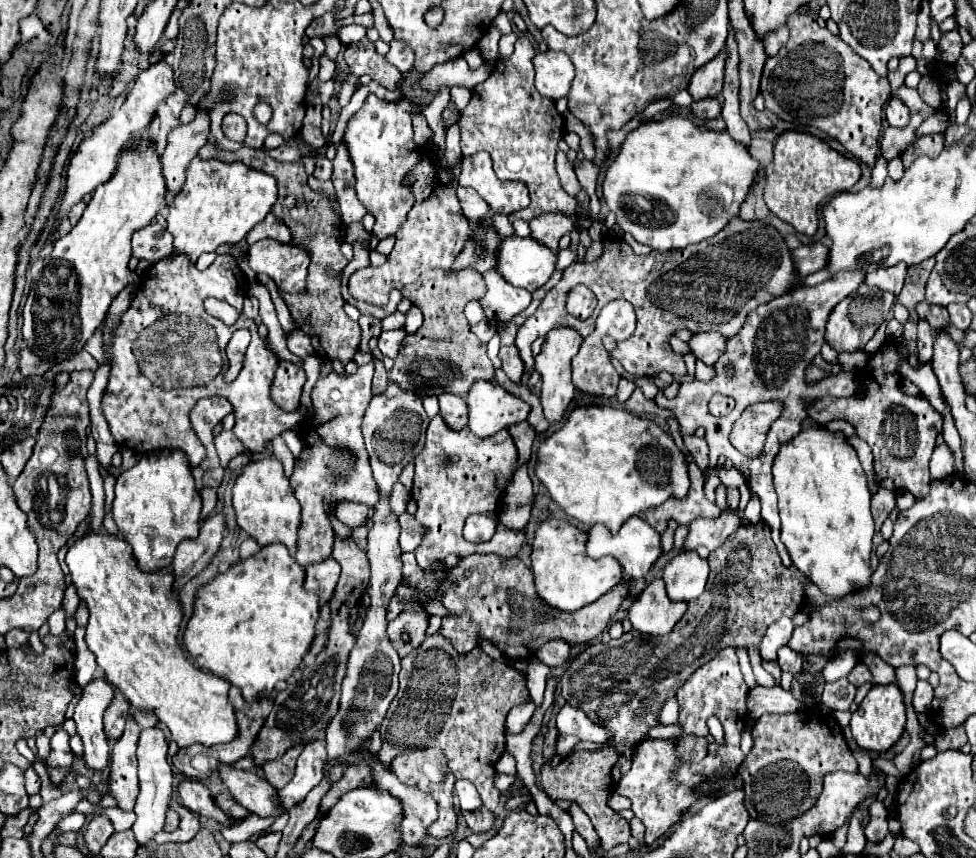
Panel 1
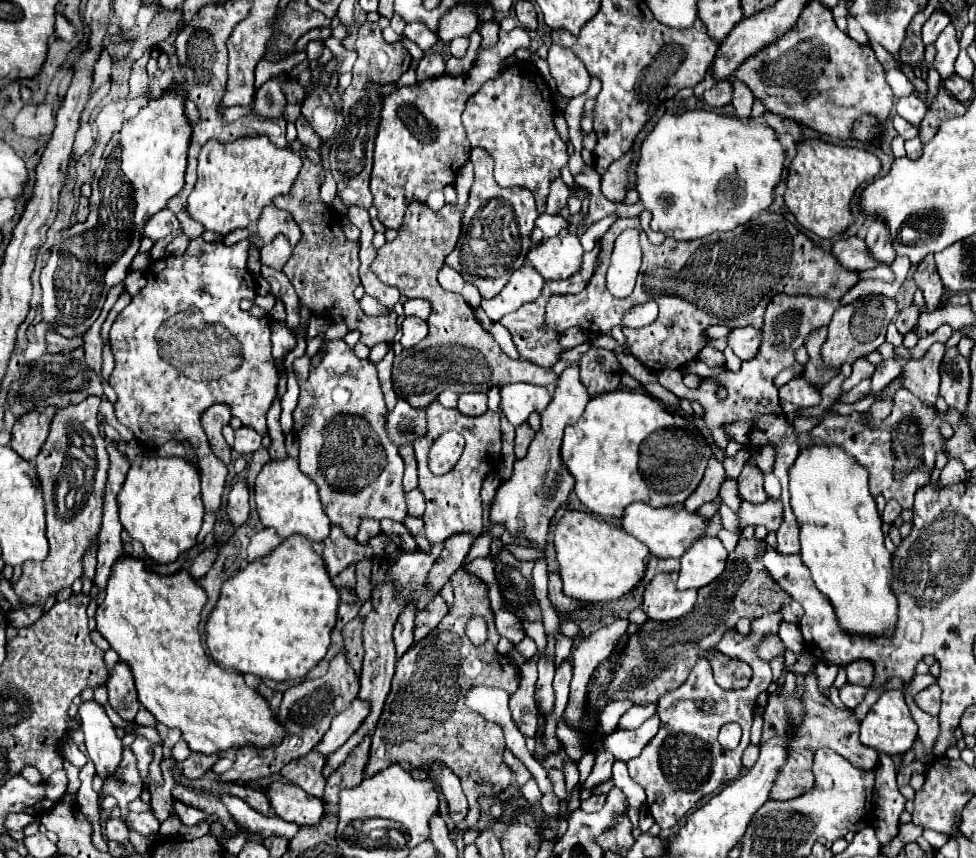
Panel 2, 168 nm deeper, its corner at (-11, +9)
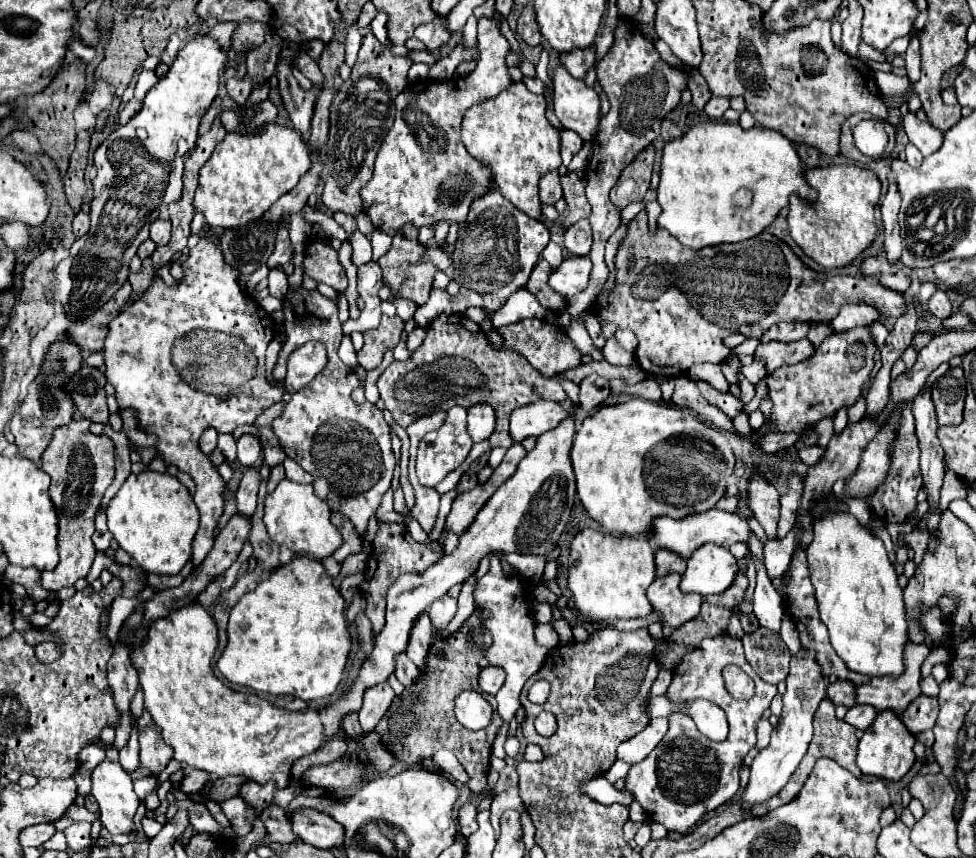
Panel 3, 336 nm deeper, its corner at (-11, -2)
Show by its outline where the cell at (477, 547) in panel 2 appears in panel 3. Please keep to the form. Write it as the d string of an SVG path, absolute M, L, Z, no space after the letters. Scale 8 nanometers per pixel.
M471 576L469 580L463 582L461 594L459 594L459 610L453 616L451 624L447 624L445 630L437 632L437 638L447 638L451 634L457 634L457 630L461 630L463 622L473 614L473 586L475 586L475 576Z

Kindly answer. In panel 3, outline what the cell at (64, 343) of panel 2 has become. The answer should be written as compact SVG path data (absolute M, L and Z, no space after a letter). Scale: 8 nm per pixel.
M127 280L99 310L95 310L87 318L83 318L81 324L75 324L71 328L69 336L73 340L77 340L77 344L81 346L85 356L91 354L91 352L101 352L103 350L103 340L107 336L107 326L119 314L119 306L125 304L129 300L129 296L131 296L131 284Z

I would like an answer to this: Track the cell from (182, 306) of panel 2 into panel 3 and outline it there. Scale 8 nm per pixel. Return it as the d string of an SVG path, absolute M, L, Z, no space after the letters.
M199 240L199 244L189 252L189 260L183 264L183 272L185 272L185 278L179 280L177 286L173 288L167 288L165 282L161 278L157 278L153 282L153 286L131 306L127 308L125 312L121 312L117 318L111 320L109 324L109 334L105 338L105 348L103 348L103 354L105 354L105 376L107 376L107 382L115 388L115 398L117 398L117 404L119 408L135 408L139 412L139 428L147 434L155 434L159 438L157 442L157 450L161 452L161 456L165 458L167 464L173 464L177 466L181 472L187 472L195 486L197 486L197 492L195 492L195 504L199 508L199 514L201 514L201 522L199 522L199 530L195 534L195 540L193 540L193 570L205 560L205 556L209 554L209 550L213 548L213 542L215 542L215 526L217 526L217 520L221 518L223 514L223 492L225 492L225 480L219 476L217 468L211 464L211 460L199 450L199 436L203 434L203 430L207 428L215 428L217 432L233 432L237 426L243 426L243 424L249 424L253 426L255 418L265 410L269 408L271 404L279 402L281 396L283 396L283 388L273 388L269 386L267 382L267 376L265 376L265 350L267 350L267 344L273 340L273 320L269 318L267 312L263 312L263 308L253 300L249 298L239 286L237 286L237 270L233 266L229 266L225 260L223 260L223 254L221 250L207 242L207 240Z

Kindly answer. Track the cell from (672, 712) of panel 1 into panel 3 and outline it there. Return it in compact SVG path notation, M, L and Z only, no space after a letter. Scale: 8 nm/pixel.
M657 718L657 720L651 720L651 724L639 732L637 736L633 736L631 740L623 742L617 750L617 758L623 760L623 762L629 762L629 764L637 764L639 760L643 760L665 736L665 732L669 730L667 726L667 718Z

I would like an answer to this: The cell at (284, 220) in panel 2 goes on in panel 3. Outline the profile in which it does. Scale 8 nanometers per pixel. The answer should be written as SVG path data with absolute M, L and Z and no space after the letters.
M281 226L279 232L277 232L275 250L273 250L273 254L269 256L267 266L269 266L269 268L281 268L281 270L285 270L287 276L295 270L295 266L293 266L293 246L291 246L289 232L287 232L285 226Z

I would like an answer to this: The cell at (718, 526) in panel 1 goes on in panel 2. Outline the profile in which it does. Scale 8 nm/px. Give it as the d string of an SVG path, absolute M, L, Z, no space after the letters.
M767 499L765 503L749 503L741 501L741 507L737 511L739 519L739 531L743 531L747 525L765 525L767 531L777 531L781 523L781 501Z

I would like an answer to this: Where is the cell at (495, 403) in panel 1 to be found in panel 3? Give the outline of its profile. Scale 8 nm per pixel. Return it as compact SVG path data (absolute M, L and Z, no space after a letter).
M533 402L529 406L517 408L511 414L511 438L515 442L523 442L527 436L541 436L547 430L557 428L561 420L565 420L569 412L557 402Z

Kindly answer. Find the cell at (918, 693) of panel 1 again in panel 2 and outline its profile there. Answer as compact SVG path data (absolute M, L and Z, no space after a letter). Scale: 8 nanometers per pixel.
M931 685L915 695L915 703L929 715L939 715L939 703L941 703L941 687Z

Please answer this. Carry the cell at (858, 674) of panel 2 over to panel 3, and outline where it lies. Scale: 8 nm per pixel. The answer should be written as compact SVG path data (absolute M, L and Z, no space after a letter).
M837 680L835 684L831 684L827 688L827 698L833 700L835 706L845 706L845 708L853 708L855 706L855 686L847 680Z

